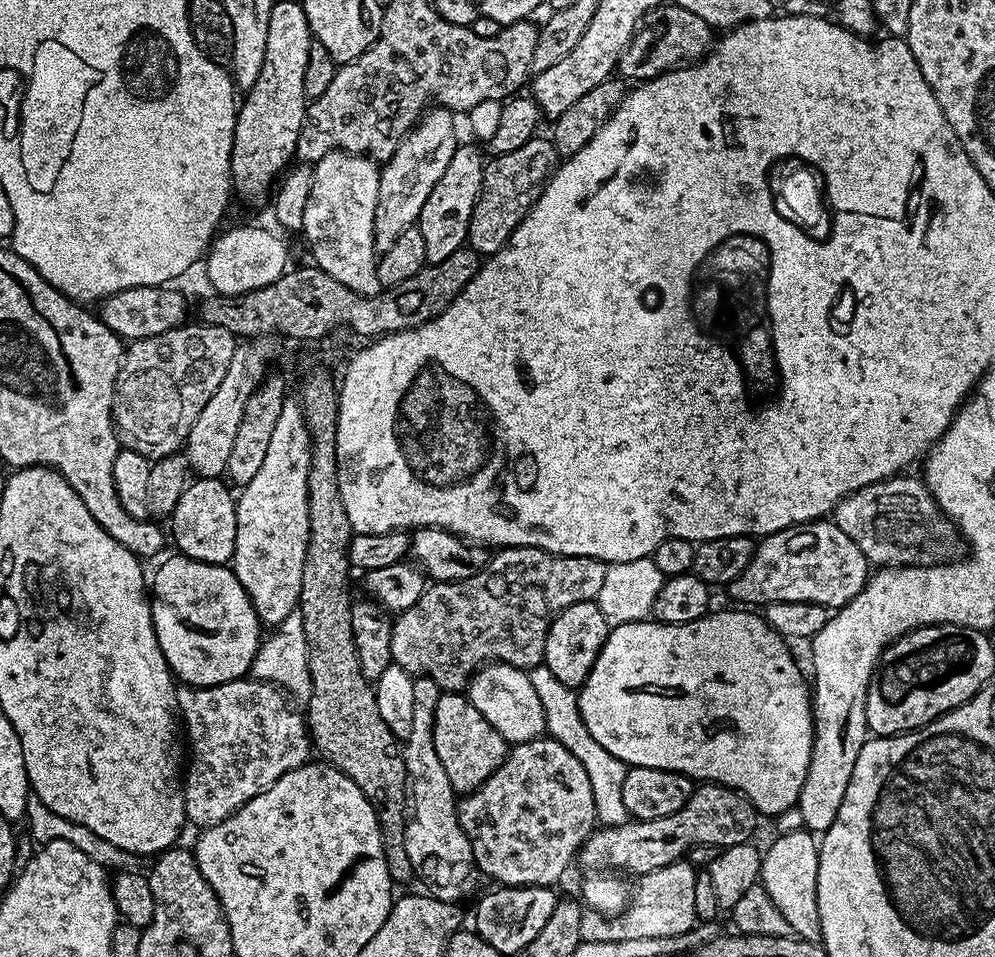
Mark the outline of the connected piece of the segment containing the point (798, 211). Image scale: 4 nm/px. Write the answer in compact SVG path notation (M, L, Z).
M784 152L784 156L772 160L768 168L768 196L772 196L772 208L776 208L776 216L780 216L788 228L804 232L804 240L812 240L812 244L832 244L832 240L836 240L836 232L840 232L840 208L836 208L836 200L832 200L828 172L824 172L816 160L800 156L800 152Z

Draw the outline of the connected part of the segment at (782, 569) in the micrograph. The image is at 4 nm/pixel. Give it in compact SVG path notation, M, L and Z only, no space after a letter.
M821 518L763 537L754 558L750 558L750 566L726 585L726 592L740 606L814 602L839 610L863 590L869 575L870 565L862 550L831 519Z

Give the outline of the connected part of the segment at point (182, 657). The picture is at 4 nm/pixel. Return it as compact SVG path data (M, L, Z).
M172 554L172 557L157 570L156 577L153 580L151 577L150 603L158 646L169 668L172 669L173 677L181 685L209 688L249 675L249 668L262 643L262 635L260 636L262 621L254 610L242 582L238 582L231 567L223 564L207 564L191 560L189 556Z

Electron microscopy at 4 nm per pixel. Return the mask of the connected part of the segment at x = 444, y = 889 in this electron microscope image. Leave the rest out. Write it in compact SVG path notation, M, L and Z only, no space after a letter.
M414 678L414 722L408 739L402 744L404 761L410 781L410 819L404 835L406 854L410 854L412 871L425 884L427 891L436 900L456 904L468 888L468 879L476 868L476 859L470 842L460 825L458 796L452 791L446 769L438 762L438 750L434 750L434 710L442 695L433 679Z

